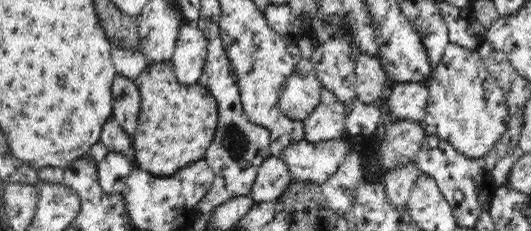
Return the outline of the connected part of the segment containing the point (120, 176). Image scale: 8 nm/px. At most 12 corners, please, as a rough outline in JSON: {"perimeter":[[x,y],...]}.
{"perimeter":[[107,152],[96,163],[101,189],[114,194],[132,164],[125,152]]}

